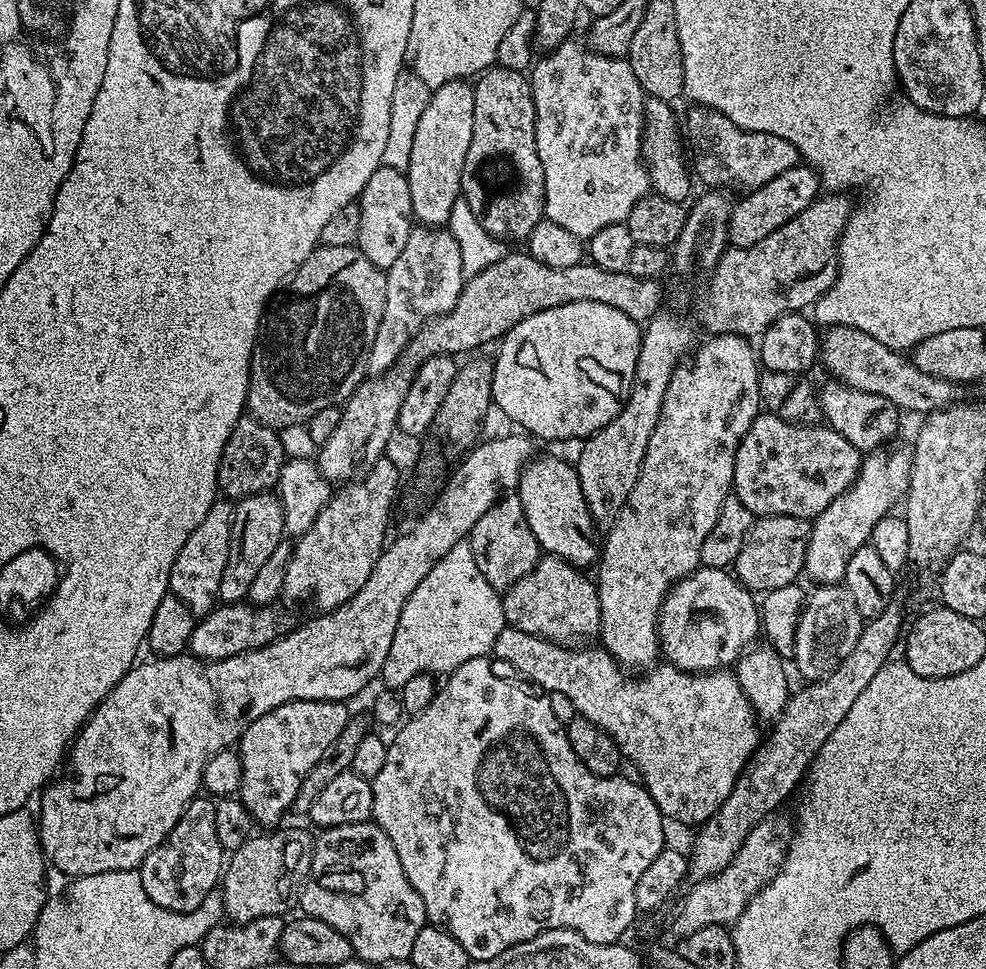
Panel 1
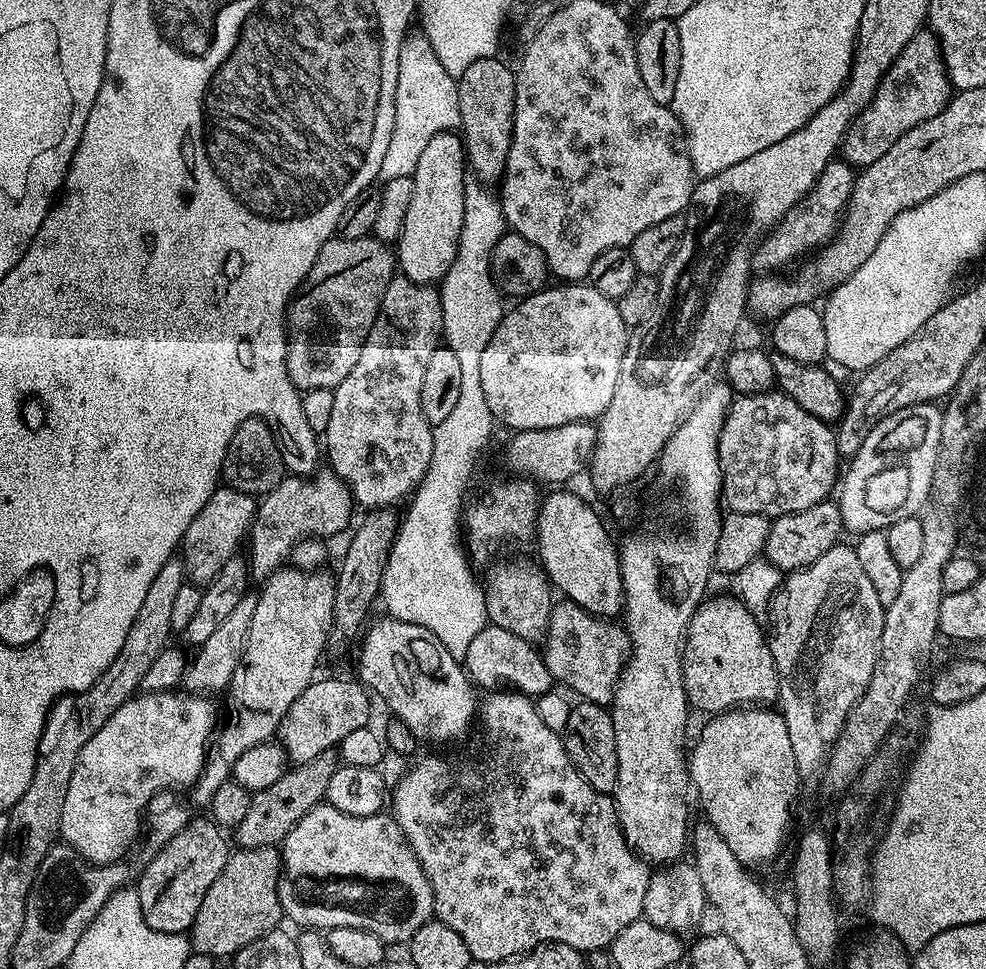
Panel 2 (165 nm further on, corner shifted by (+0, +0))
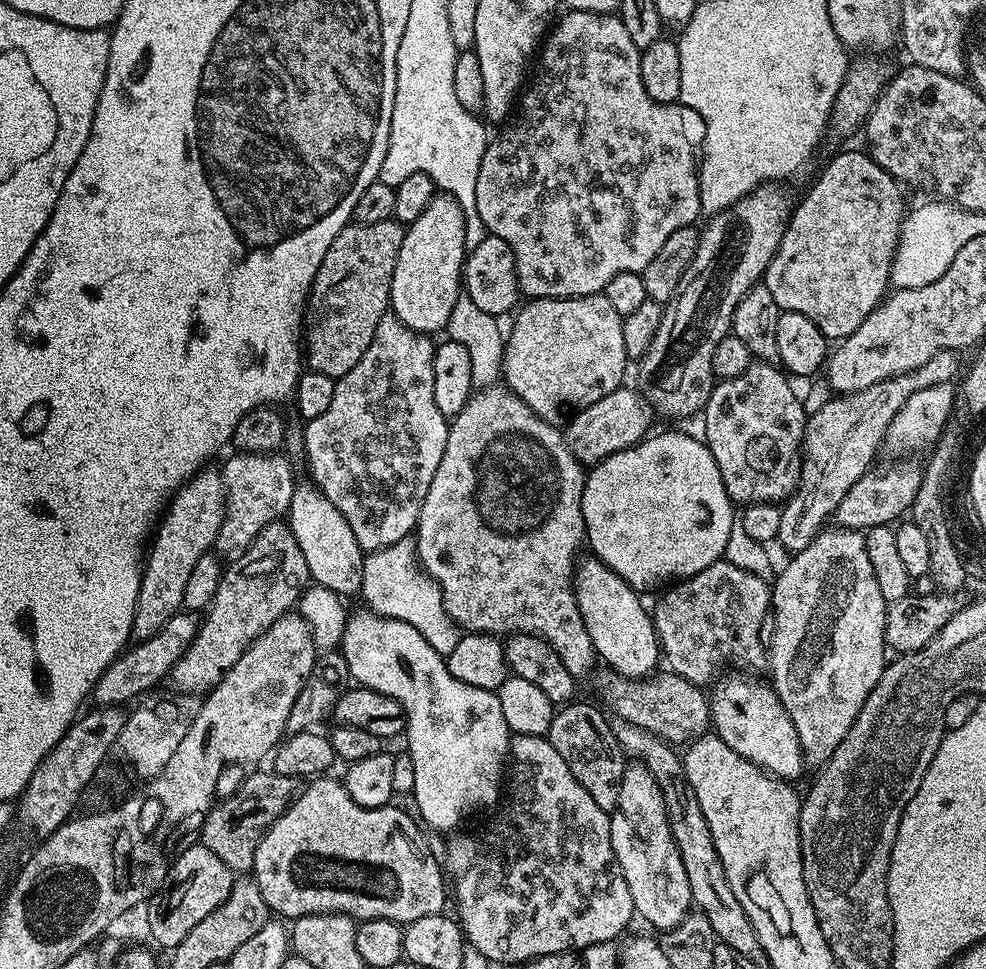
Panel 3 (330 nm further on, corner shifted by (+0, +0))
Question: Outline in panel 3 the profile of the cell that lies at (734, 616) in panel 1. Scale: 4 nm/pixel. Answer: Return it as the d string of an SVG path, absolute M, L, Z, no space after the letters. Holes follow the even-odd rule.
M724 674L711 685L708 714L715 735L750 762L780 780L796 782L806 772L802 746L798 742L798 730L786 714L786 706L776 696L771 683L755 680L755 675L728 676Z

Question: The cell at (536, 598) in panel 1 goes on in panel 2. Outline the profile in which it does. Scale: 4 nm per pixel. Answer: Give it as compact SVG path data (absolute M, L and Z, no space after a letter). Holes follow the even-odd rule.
M561 599L553 603L548 633L542 641L542 655L548 673L557 685L573 688L580 700L608 706L612 702L612 691L620 680L620 672L632 655L632 643L619 623L590 614L572 600Z

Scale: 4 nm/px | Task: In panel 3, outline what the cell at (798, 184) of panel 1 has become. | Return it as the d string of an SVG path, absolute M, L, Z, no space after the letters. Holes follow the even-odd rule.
M867 151L838 153L821 170L820 180L813 182L812 189L801 198L800 205L797 208L795 205L791 209L788 225L784 227L784 233L782 234L782 242L778 246L770 266L764 271L762 282L770 290L770 294L774 294L774 302L778 302L778 306L783 311L806 314L806 318L810 318L810 322L814 322L814 326L818 326L818 330L822 330L822 334L830 342L839 342L845 340L850 334L854 334L854 330L858 330L858 326L862 326L862 322L868 315L874 309L880 307L890 288L892 266L896 263L896 250L900 246L900 225L904 223L906 215L904 196L900 193L900 190L902 188L898 181L887 173L878 162L872 160Z

